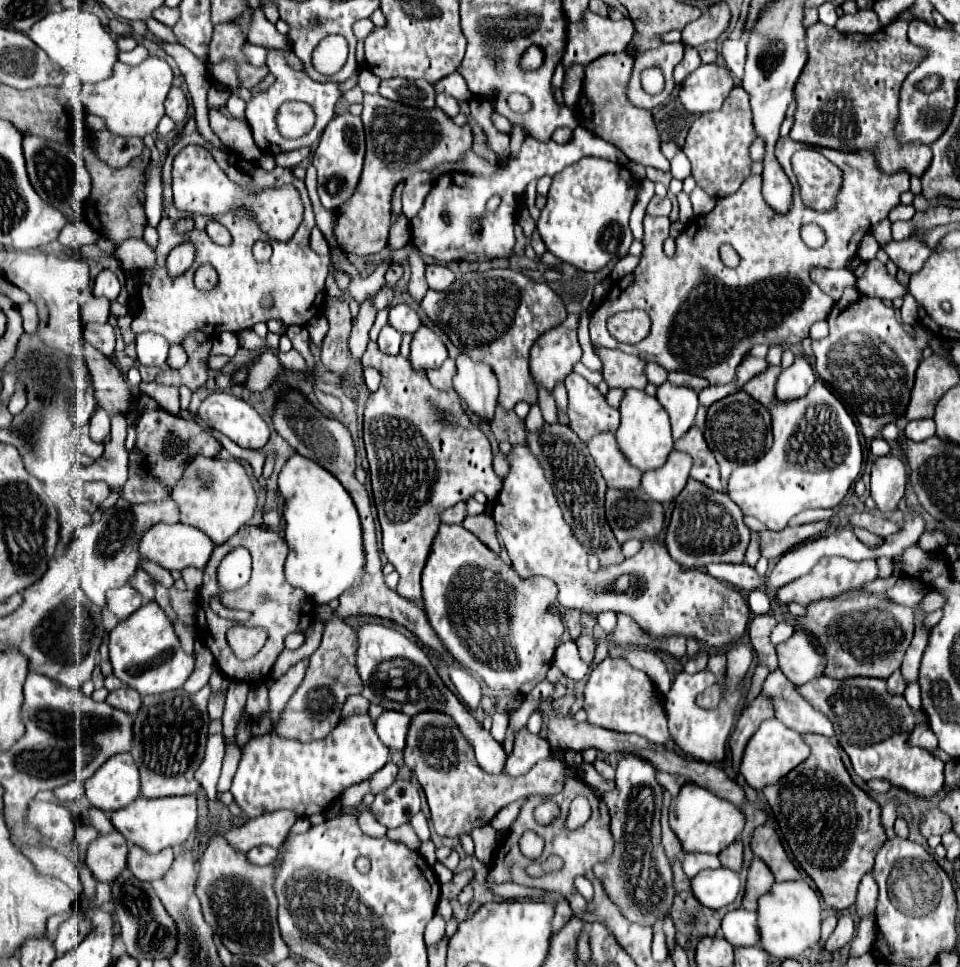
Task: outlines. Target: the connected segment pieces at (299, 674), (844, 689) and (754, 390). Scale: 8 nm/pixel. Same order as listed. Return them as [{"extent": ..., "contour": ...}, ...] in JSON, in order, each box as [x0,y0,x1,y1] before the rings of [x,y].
[{"extent":[270,660,308,722],"contour":[[[300,660],[298,664],[294,664],[284,676],[280,676],[272,688],[270,688],[270,716],[272,722],[276,720],[276,716],[280,714],[280,710],[286,708],[286,702],[290,698],[290,694],[300,686],[300,682],[304,680],[308,668],[308,660]]]},{"extent":[798,676,944,798],"contour":[[[820,676],[814,678],[812,682],[804,684],[798,688],[800,694],[816,708],[820,710],[826,718],[830,718],[832,726],[834,726],[834,734],[838,744],[846,750],[846,754],[852,760],[854,772],[864,778],[888,778],[892,782],[892,786],[898,788],[906,788],[910,794],[928,798],[928,796],[936,796],[942,788],[944,788],[944,762],[936,756],[932,756],[928,750],[924,748],[912,748],[906,744],[912,728],[916,724],[926,724],[926,714],[914,714],[910,710],[910,706],[906,704],[904,696],[892,696],[886,690],[886,682],[878,680],[878,678],[846,678],[846,680],[834,680],[828,676]]]},{"extent":[744,366,780,406],"contour":[[[768,366],[764,372],[756,374],[752,380],[748,380],[744,384],[744,392],[748,392],[752,398],[756,398],[760,404],[768,406],[768,402],[774,400],[774,386],[776,386],[776,378],[780,374],[780,366]]]}]

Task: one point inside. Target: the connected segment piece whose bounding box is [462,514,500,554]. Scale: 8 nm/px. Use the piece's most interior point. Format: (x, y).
(482, 527)

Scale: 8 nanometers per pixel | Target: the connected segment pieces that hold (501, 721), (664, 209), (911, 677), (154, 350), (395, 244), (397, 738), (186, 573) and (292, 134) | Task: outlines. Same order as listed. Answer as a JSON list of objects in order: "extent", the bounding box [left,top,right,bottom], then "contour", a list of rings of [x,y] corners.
[{"extent":[490,714,508,742],"contour":[[[494,714],[492,720],[494,720],[494,722],[492,722],[492,730],[490,730],[492,738],[498,740],[498,742],[504,742],[504,738],[506,738],[506,728],[508,728],[508,718],[506,718],[506,714]]]},{"extent":[648,196,670,216],"contour":[[[654,196],[652,200],[650,200],[650,204],[648,204],[648,214],[652,214],[652,216],[668,216],[670,214],[670,200],[668,198],[660,198],[660,196]]]},{"extent":[902,614,928,684],"contour":[[[918,614],[916,616],[916,632],[914,632],[914,640],[904,656],[904,662],[902,662],[902,678],[906,684],[910,682],[916,682],[918,680],[918,666],[920,666],[920,658],[922,658],[922,652],[926,648],[926,642],[928,642],[928,628],[922,626],[922,620],[924,620],[924,614]]]},{"extent":[136,334,168,368],"contour":[[[138,334],[136,352],[138,364],[166,368],[168,364],[168,340],[160,334]]]},{"extent":[388,212,410,254],"contour":[[[400,212],[396,216],[396,220],[390,226],[390,238],[388,238],[388,250],[390,254],[404,248],[410,242],[410,222],[408,218]]]},{"extent":[376,710,410,750],"contour":[[[384,710],[382,716],[376,720],[376,734],[378,738],[394,750],[404,750],[406,746],[406,732],[408,732],[410,718],[400,712]]]},{"extent":[182,568,202,592],"contour":[[[184,568],[182,570],[182,578],[186,582],[186,588],[192,592],[198,592],[198,588],[202,586],[202,570],[196,568]]]},{"extent":[276,102,315,138],"contour":[[[284,102],[278,108],[276,124],[284,138],[302,138],[312,130],[315,114],[311,106],[302,106],[300,102]]]}]

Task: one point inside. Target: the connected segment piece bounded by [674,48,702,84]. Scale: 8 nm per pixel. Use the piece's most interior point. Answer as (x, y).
(691, 61)

